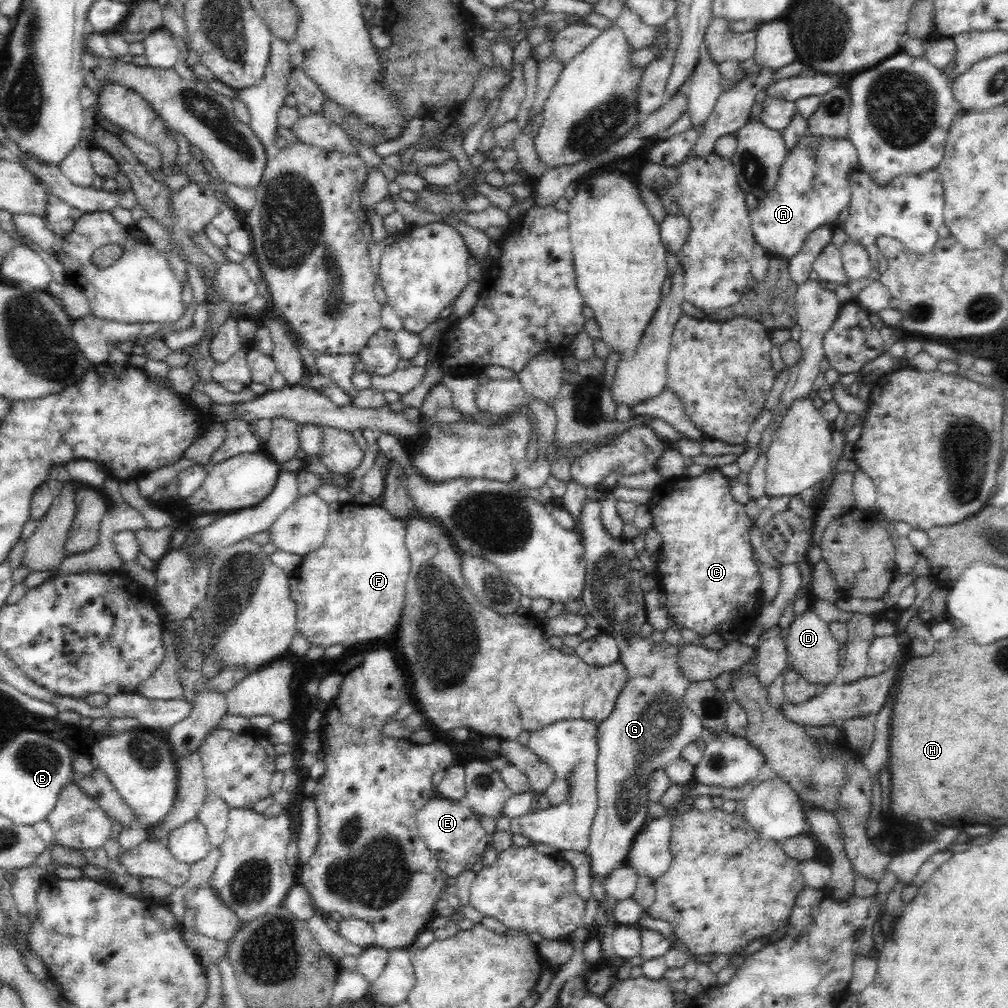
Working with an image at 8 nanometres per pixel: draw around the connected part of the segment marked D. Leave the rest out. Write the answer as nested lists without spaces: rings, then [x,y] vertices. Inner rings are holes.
[[[809,606],[792,620],[792,624],[785,630],[784,639],[787,645],[787,661],[808,682],[818,685],[839,681],[841,645],[831,635],[829,624],[822,621],[812,607]]]

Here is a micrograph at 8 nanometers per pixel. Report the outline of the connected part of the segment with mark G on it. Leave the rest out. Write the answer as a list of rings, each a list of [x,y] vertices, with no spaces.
[[[599,500],[584,501],[582,516],[580,516],[581,538],[584,546],[583,560],[585,561],[585,586],[581,594],[590,615],[596,618],[601,632],[610,634],[620,650],[619,661],[626,666],[627,681],[620,689],[612,712],[605,718],[596,730],[598,739],[598,756],[596,760],[596,787],[598,792],[598,808],[594,814],[588,846],[588,855],[592,874],[596,874],[598,881],[603,881],[613,870],[626,865],[630,846],[636,834],[642,830],[650,819],[648,813],[649,795],[646,782],[650,772],[665,769],[676,759],[681,758],[681,752],[686,746],[696,742],[702,736],[703,724],[683,698],[686,686],[690,681],[678,669],[680,650],[684,646],[681,640],[676,646],[655,644],[650,637],[638,634],[642,625],[646,623],[644,592],[641,588],[642,571],[636,571],[630,564],[630,559],[624,555],[622,544],[624,539],[614,540],[602,525],[601,504]]]

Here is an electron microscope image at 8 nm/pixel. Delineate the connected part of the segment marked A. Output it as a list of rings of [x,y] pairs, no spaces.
[[[809,130],[802,136],[798,146],[794,146],[790,152],[786,152],[783,166],[780,172],[776,188],[770,190],[764,198],[758,198],[758,205],[748,212],[750,229],[754,233],[754,239],[771,254],[789,259],[799,250],[808,234],[818,227],[829,229],[832,224],[838,225],[838,214],[844,208],[849,208],[851,190],[850,174],[859,167],[860,161],[857,150],[852,141],[847,137],[830,138],[829,136],[811,136]]]

